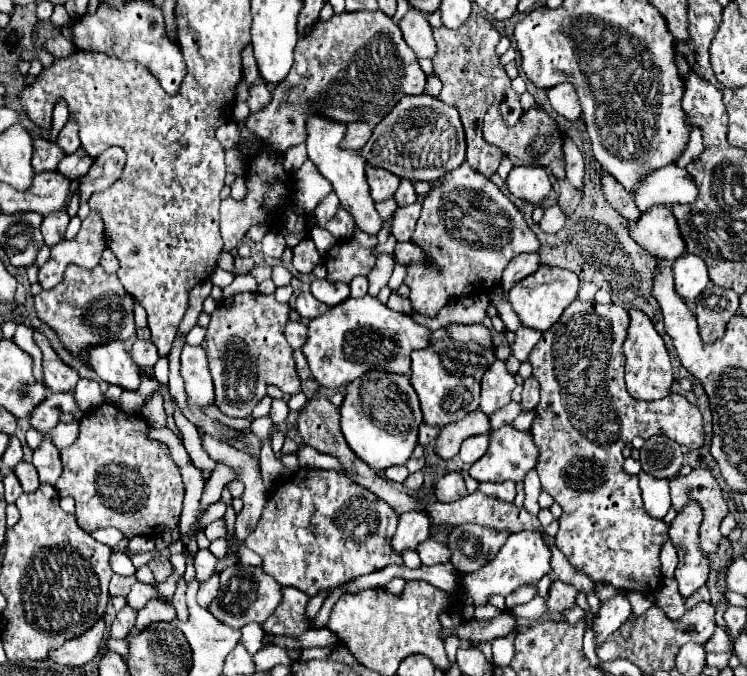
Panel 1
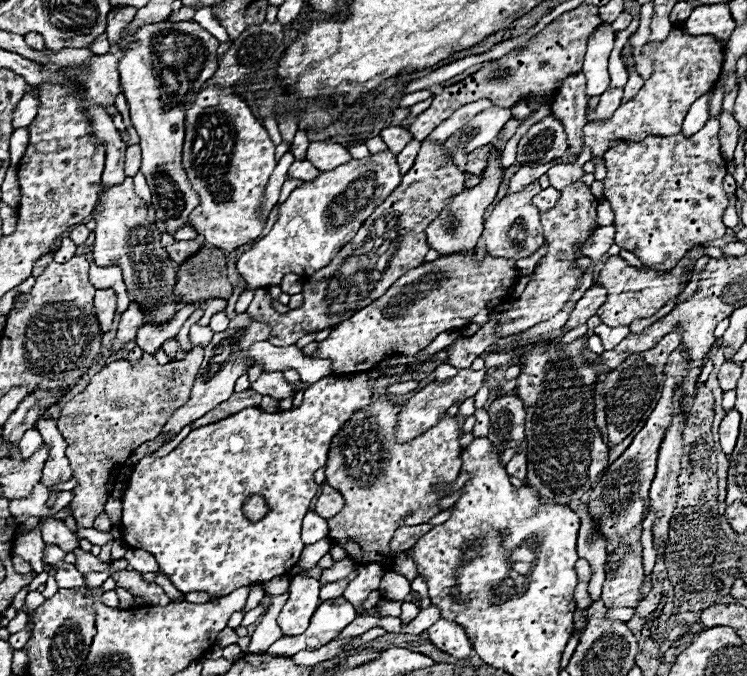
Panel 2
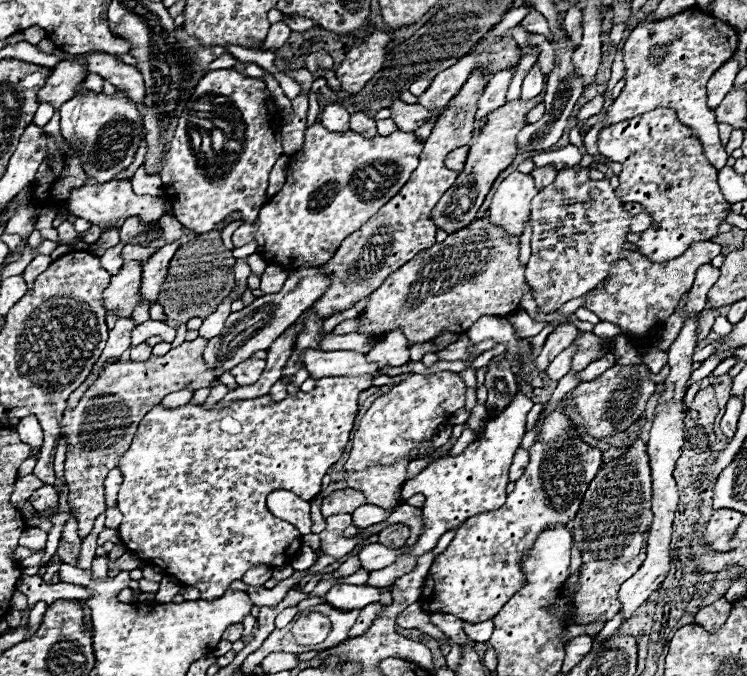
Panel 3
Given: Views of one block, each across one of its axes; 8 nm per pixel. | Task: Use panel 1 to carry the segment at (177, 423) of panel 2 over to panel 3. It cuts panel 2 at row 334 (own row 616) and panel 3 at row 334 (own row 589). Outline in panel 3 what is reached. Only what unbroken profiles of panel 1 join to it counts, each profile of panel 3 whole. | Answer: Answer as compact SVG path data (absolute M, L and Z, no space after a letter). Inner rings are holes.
M304 266L290 272L284 288L272 296L260 296L250 306L244 306L240 312L232 312L224 324L220 336L212 338L204 350L204 360L210 368L216 368L216 376L230 372L236 364L244 362L258 350L266 350L288 326L292 326L306 308L314 304L332 284L330 276L320 274L320 266Z

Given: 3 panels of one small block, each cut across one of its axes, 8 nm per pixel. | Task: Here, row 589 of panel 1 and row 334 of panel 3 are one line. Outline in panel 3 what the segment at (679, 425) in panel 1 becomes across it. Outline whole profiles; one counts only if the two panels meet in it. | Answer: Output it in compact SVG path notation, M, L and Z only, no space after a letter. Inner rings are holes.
M700 242L692 244L682 256L668 260L668 262L652 262L640 252L628 252L626 258L618 260L608 276L608 284L602 288L602 292L596 292L588 296L584 306L592 310L602 322L616 324L624 334L628 336L636 348L642 348L644 344L652 344L656 332L660 330L660 324L674 312L674 306L692 288L696 268L700 264L712 262L714 256L722 252L722 246L716 242Z

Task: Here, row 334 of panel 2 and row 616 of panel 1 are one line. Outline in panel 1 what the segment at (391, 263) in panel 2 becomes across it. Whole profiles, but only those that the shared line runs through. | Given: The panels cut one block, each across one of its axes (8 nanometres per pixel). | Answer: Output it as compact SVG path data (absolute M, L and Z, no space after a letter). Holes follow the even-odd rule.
M282 588L282 600L272 616L262 624L262 630L270 634L302 634L310 630L310 622L304 618L308 596L296 588Z

